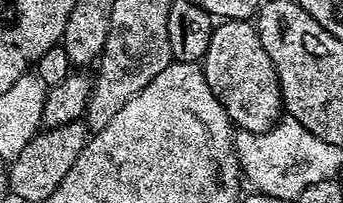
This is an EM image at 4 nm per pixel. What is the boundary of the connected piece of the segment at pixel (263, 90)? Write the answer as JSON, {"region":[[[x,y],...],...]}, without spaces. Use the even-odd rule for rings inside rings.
{"region":[[[220,20],[209,39],[209,51],[205,51],[201,68],[209,91],[217,95],[236,130],[260,133],[280,121],[284,108],[277,71],[273,59],[261,47],[258,28],[251,21]]]}

